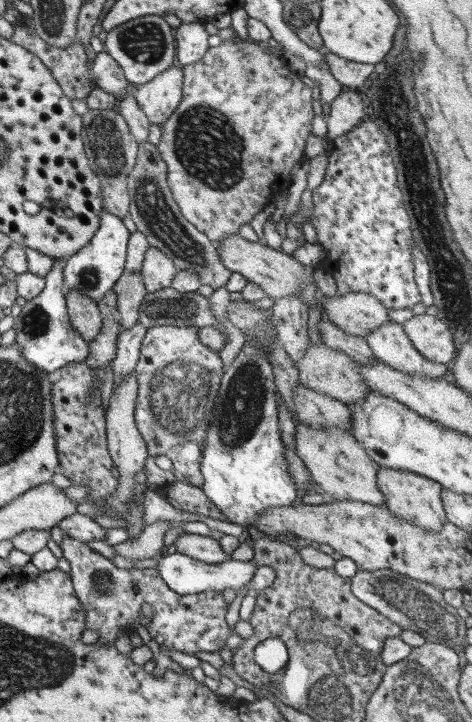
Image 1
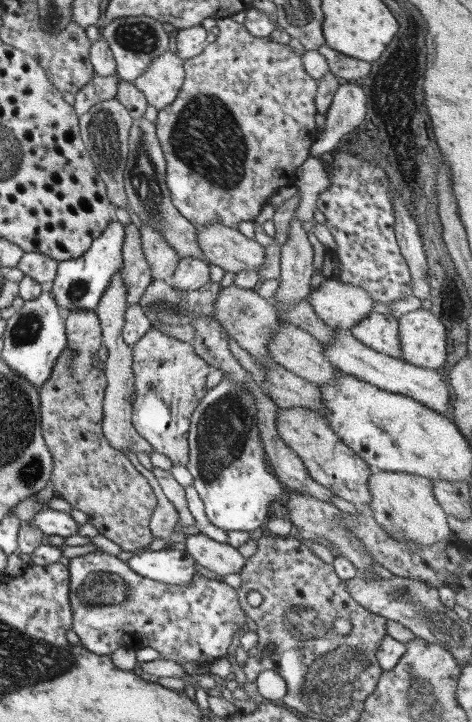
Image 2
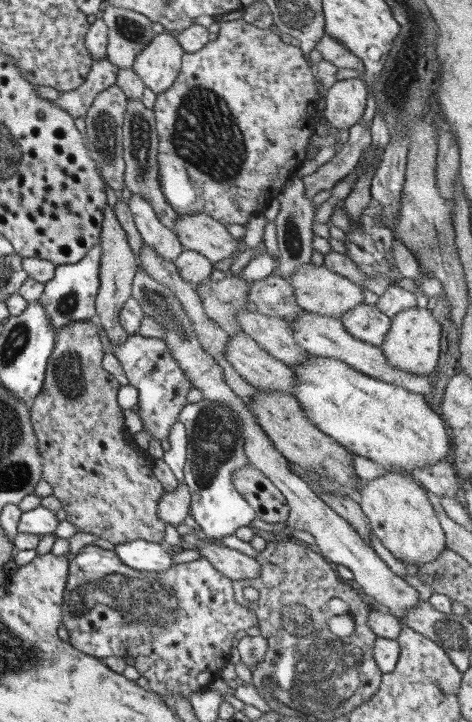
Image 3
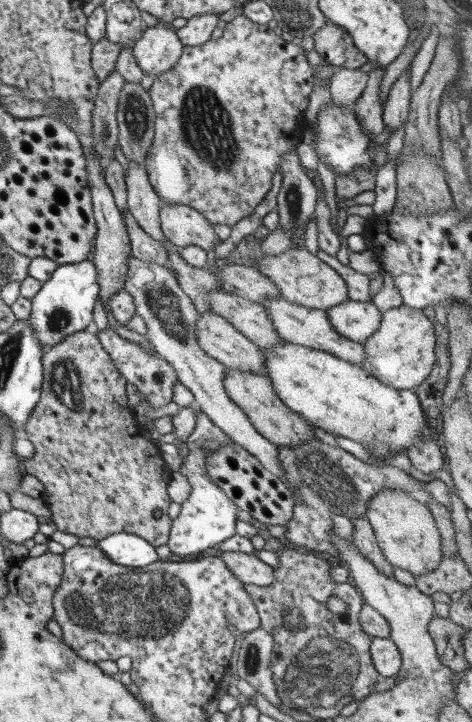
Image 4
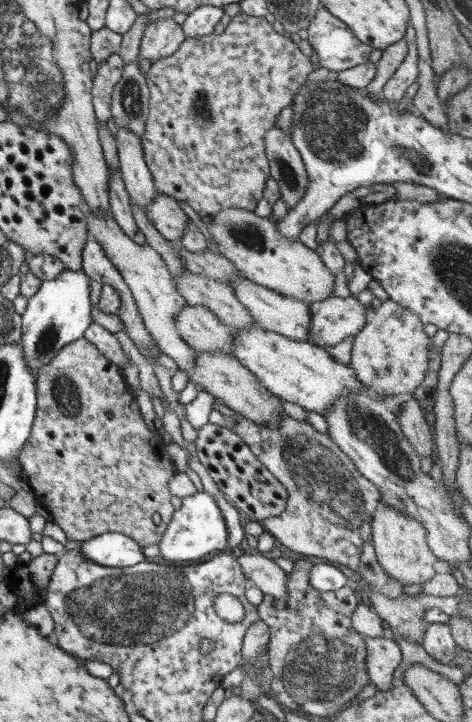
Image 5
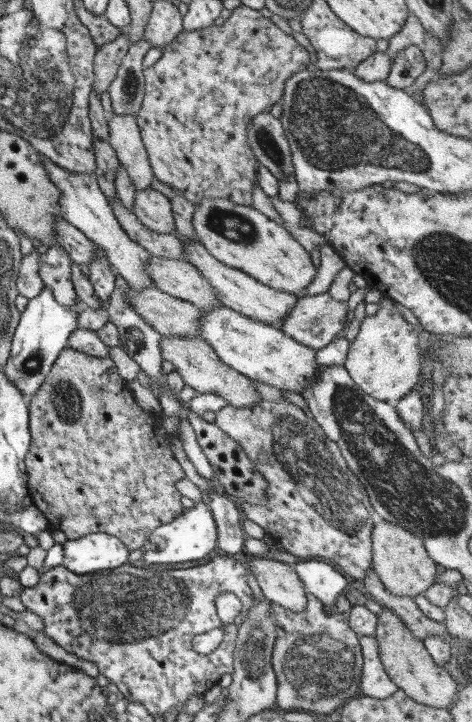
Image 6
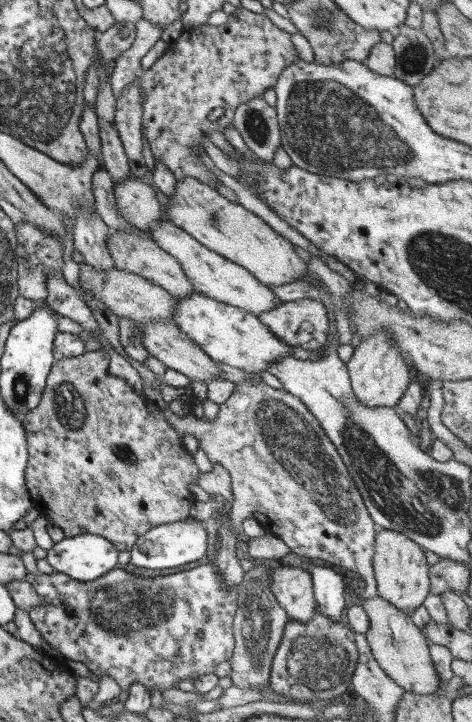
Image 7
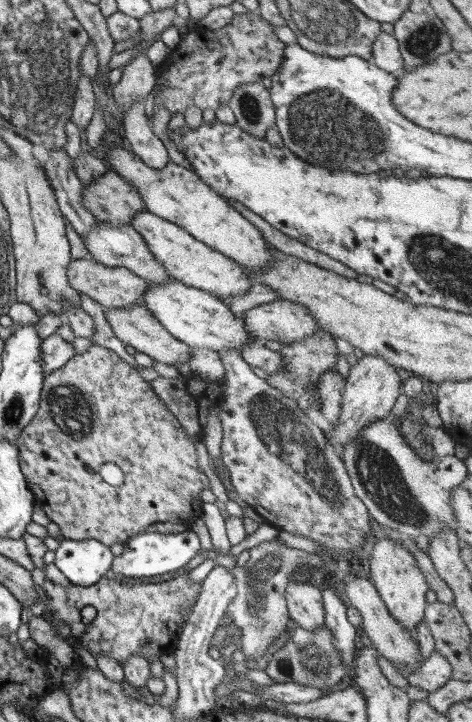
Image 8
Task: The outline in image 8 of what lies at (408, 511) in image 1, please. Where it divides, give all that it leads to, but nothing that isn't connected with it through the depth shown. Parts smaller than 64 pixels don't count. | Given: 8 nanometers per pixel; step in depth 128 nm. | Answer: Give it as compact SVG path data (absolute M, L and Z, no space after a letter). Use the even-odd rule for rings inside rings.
M389 538L377 539L369 559L370 582L384 603L387 612L405 628L416 633L415 626L421 622L425 608L428 585L411 554Z

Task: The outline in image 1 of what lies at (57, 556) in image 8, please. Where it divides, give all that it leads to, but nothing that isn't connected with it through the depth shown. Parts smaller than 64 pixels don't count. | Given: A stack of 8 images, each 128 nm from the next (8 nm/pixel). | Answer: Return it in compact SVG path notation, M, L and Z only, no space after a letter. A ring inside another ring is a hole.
M174 553L161 556L155 562L154 572L159 574L158 578L161 578L170 590L183 596L189 594L196 595L197 592L205 591L223 592L224 589L231 589L236 593L237 589L241 589L251 579L256 567L257 563L253 562L253 560L239 562L230 559L221 565L209 565L191 559L189 556Z

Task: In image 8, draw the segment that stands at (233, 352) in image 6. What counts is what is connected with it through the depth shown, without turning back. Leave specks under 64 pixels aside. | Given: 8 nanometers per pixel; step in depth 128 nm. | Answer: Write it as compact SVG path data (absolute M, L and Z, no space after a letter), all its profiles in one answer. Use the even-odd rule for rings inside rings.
M167 279L167 281L157 284L150 283L149 287L143 291L143 304L141 305L149 310L157 323L161 324L161 327L165 328L171 336L185 343L188 347L205 347L217 353L225 351L225 349L241 350L245 347L245 343L249 343L251 339L256 340L249 332L245 332L243 319L235 317L218 297L201 289L184 285L175 279Z

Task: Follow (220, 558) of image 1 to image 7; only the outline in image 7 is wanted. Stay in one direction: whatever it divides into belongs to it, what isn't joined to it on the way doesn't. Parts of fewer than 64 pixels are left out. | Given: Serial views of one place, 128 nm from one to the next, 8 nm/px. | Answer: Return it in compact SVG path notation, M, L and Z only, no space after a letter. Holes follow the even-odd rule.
M292 567L269 568L270 590L276 602L283 608L289 619L299 622L309 622L317 615L311 578L307 571Z

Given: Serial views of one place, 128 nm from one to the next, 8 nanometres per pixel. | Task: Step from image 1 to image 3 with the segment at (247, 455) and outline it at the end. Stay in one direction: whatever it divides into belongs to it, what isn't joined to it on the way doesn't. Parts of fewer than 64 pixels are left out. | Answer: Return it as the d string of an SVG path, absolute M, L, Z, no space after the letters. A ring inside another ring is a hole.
M200 400L181 407L177 421L183 424L186 432L187 458L183 478L190 494L187 525L207 542L233 535L241 526L249 527L255 512L231 484L231 470L249 463L245 458L243 430L235 416L215 402Z

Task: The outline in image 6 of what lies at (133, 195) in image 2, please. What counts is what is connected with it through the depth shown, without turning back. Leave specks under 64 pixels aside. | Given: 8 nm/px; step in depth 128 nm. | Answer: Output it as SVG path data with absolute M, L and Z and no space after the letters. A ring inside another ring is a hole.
M141 38L128 47L107 92L111 108L117 116L134 116L140 108L144 93L141 62L150 49L150 42Z

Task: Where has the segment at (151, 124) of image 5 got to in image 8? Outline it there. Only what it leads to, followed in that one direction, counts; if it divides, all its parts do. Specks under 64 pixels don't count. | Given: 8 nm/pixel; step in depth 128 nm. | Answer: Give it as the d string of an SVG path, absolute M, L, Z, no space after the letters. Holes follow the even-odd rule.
M257 12L235 14L225 26L207 29L197 26L188 29L185 38L165 56L163 64L155 67L156 82L163 84L161 93L153 103L161 105L171 113L181 113L187 106L213 110L228 104L231 91L239 83L260 82L271 77L279 67L285 44L276 38L272 26Z

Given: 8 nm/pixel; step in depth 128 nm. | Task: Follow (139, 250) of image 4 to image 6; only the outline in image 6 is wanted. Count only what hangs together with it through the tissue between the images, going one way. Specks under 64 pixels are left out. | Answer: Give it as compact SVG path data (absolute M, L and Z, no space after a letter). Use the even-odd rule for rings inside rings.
M91 137L93 140L93 156L95 158L94 174L97 178L99 191L109 201L113 201L113 197L117 197L113 187L115 172L119 165L115 151L111 148L108 141L99 139L99 137Z

